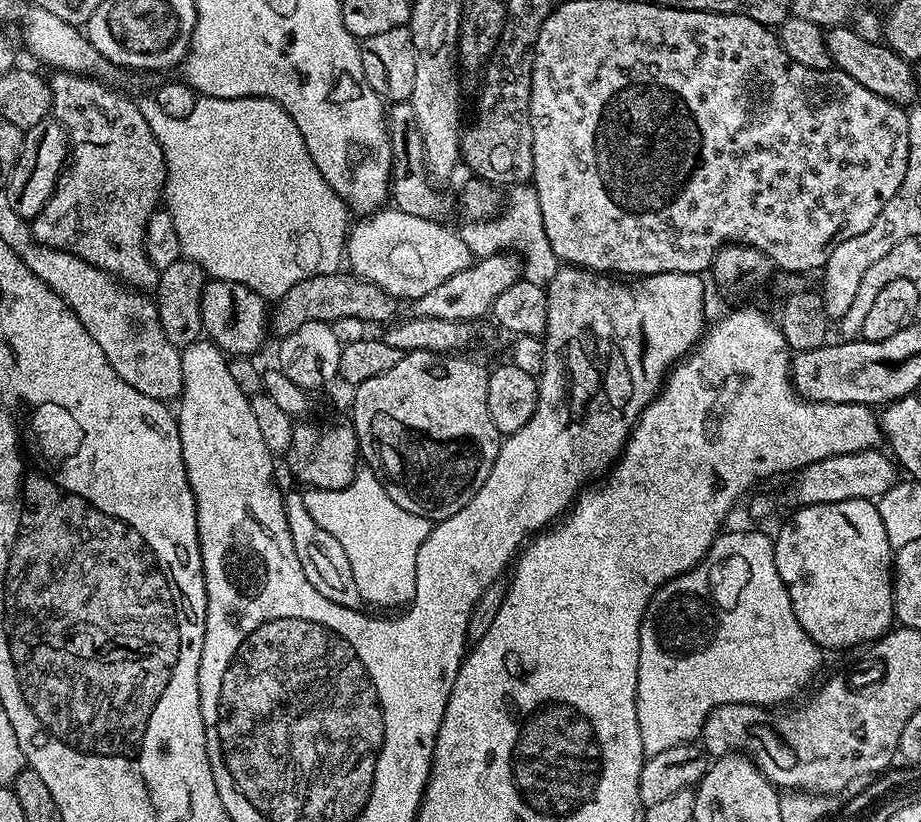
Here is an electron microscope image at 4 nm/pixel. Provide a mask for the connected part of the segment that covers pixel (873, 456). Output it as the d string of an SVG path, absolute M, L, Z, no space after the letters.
M880 450L822 458L795 473L797 500L795 503L803 506L806 504L833 504L847 500L875 501L882 494L886 494L886 490L890 490L898 483L896 472L898 473L898 468L893 457L888 454L883 456Z

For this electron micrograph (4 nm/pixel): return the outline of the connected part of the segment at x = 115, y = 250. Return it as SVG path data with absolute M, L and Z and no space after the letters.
M53 71L51 75L47 77L52 91L51 115L60 121L68 133L71 148L62 169L63 174L56 183L55 194L30 222L32 236L48 248L73 252L78 258L115 276L133 290L145 294L155 293L160 281L160 269L154 267L144 249L144 235L148 219L161 203L168 177L162 146L158 146L158 138L154 138L150 126L146 126L146 118L142 118L139 103L135 99L127 100L114 89L108 88L112 86L103 80L79 76L73 72Z

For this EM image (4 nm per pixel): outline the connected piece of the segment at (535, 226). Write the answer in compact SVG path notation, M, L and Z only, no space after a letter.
M517 184L509 187L507 192L506 203L499 214L487 222L469 223L467 225L469 228L463 229L462 235L466 246L476 258L515 250L522 257L523 279L534 282L534 286L547 289L556 273L558 261L550 250L550 238L546 238L546 226L542 226L542 206L538 206L536 189L528 184Z

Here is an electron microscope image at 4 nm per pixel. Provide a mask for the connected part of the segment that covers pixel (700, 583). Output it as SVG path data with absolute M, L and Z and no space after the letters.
M721 531L713 542L711 550L704 556L704 561L688 572L675 576L666 582L649 602L644 612L644 621L640 624L640 653L638 654L638 694L636 709L638 710L638 730L642 734L642 746L645 757L662 754L662 750L670 750L670 746L678 746L695 741L699 737L706 718L718 706L727 704L759 704L776 706L803 690L804 684L812 680L812 675L820 668L822 649L815 644L802 630L798 618L794 614L794 606L790 602L790 594L778 574L778 566L774 562L774 540L764 532L728 532Z

